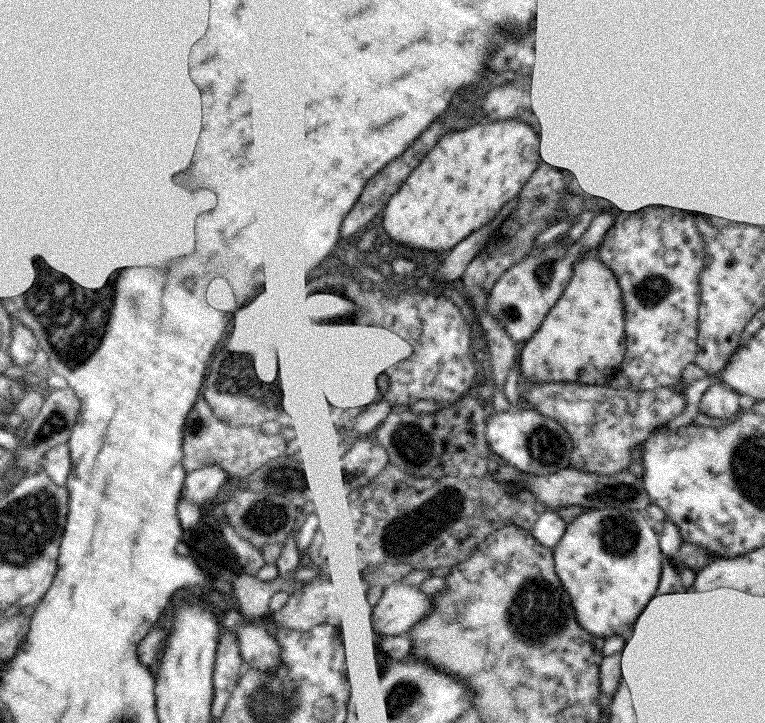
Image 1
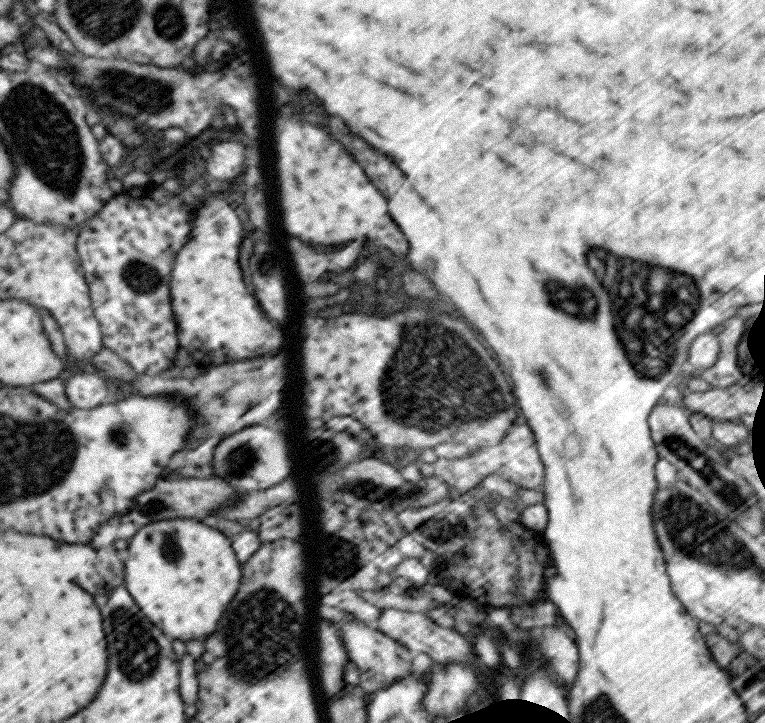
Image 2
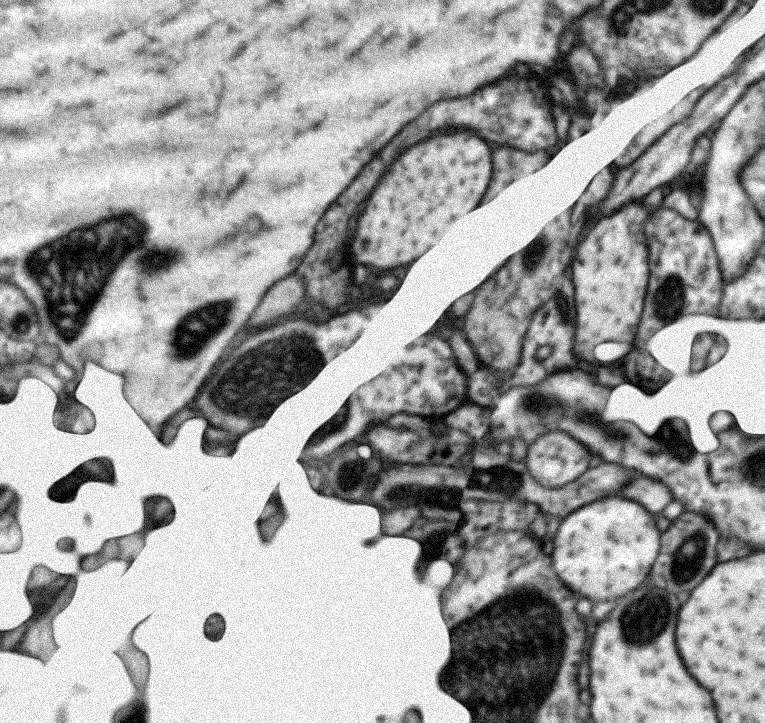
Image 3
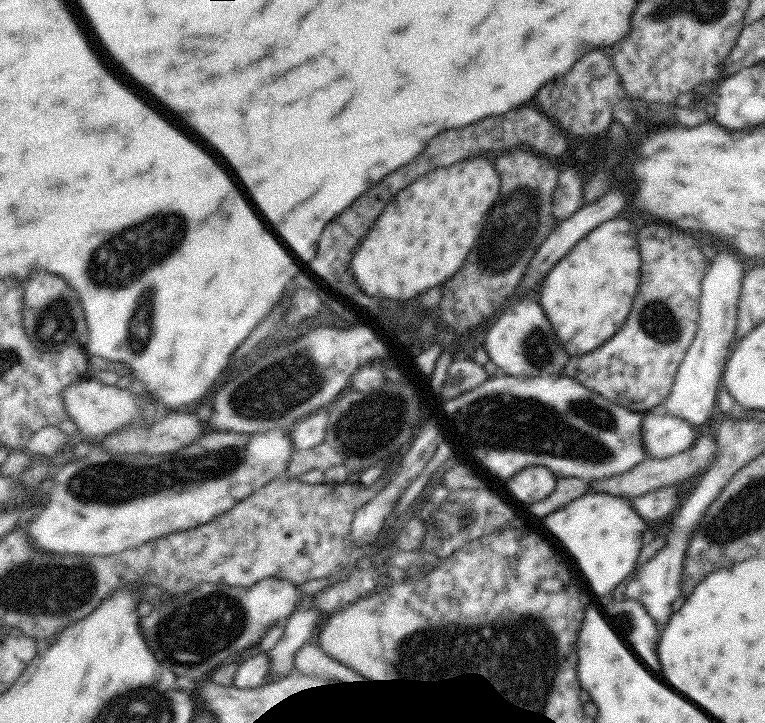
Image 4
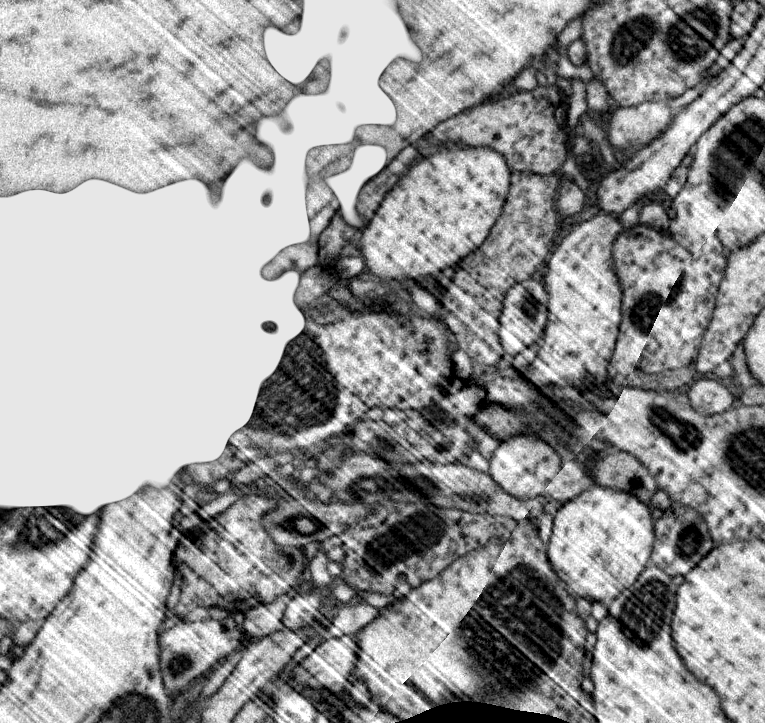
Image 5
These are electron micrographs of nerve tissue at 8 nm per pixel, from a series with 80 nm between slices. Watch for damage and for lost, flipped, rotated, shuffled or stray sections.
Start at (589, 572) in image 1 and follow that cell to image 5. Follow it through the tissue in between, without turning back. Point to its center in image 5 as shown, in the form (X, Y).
(602, 542)

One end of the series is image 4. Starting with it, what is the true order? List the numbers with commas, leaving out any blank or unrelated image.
4, 3, 5, 2, 1

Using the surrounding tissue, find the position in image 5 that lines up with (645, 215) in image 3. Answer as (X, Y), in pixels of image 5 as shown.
(623, 234)

